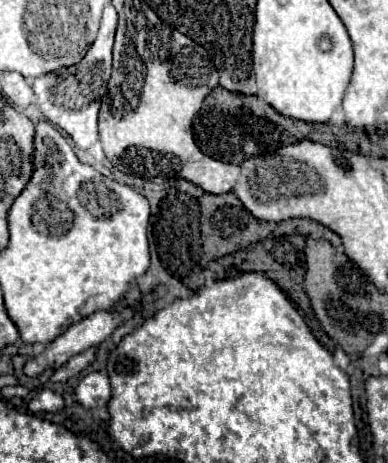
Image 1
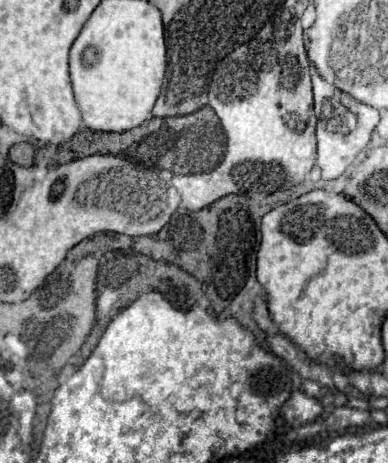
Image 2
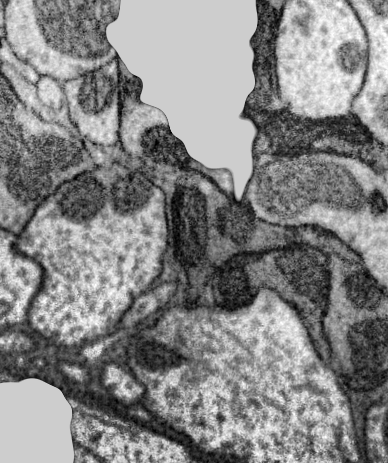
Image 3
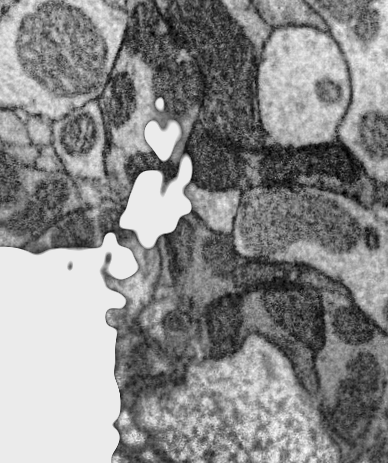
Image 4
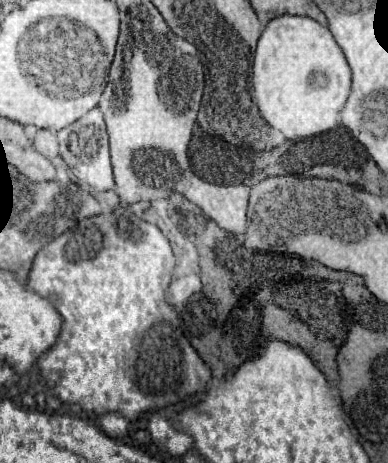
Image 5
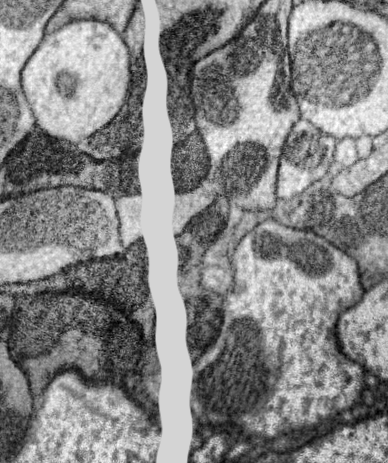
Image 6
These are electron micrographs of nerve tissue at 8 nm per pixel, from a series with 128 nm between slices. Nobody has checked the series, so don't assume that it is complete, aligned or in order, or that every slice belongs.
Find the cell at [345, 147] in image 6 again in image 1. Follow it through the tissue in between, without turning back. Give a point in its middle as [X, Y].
[17, 91]

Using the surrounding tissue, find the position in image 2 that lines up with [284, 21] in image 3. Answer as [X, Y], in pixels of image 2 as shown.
[157, 40]

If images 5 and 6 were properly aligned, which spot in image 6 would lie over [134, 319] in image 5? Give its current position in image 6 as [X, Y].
[273, 319]

